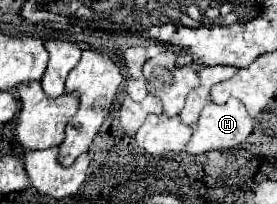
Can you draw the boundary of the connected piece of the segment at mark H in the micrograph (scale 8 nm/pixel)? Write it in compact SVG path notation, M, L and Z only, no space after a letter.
M229 100L225 104L209 102L199 116L199 126L195 124L187 152L203 154L209 150L227 150L239 146L245 142L251 130L253 118L239 100Z

